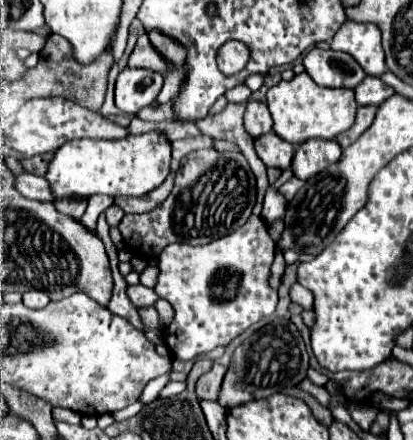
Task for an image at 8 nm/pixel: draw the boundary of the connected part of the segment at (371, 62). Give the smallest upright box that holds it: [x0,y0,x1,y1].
[331,19,385,77]

